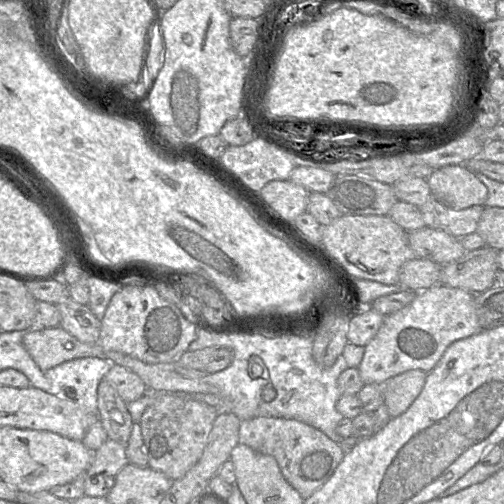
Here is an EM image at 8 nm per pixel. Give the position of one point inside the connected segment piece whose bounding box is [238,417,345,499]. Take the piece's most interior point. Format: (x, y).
(307, 457)

